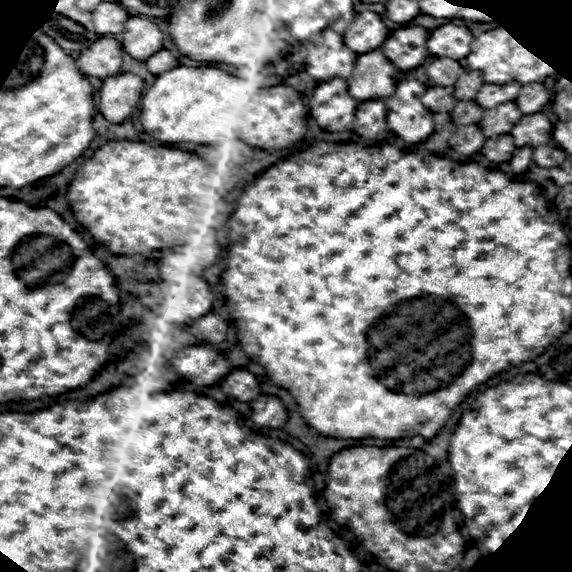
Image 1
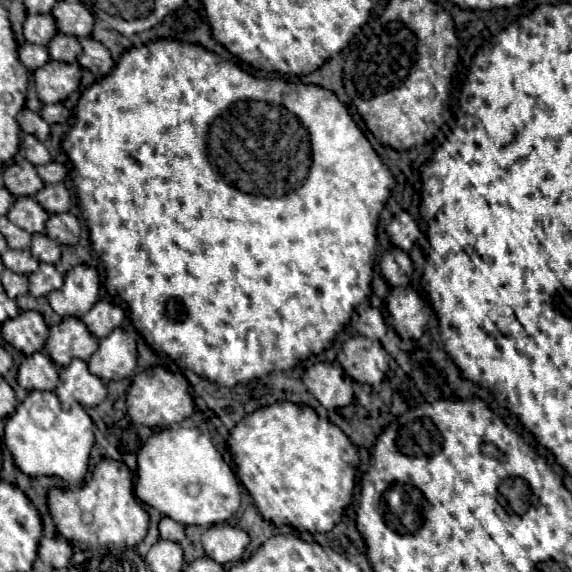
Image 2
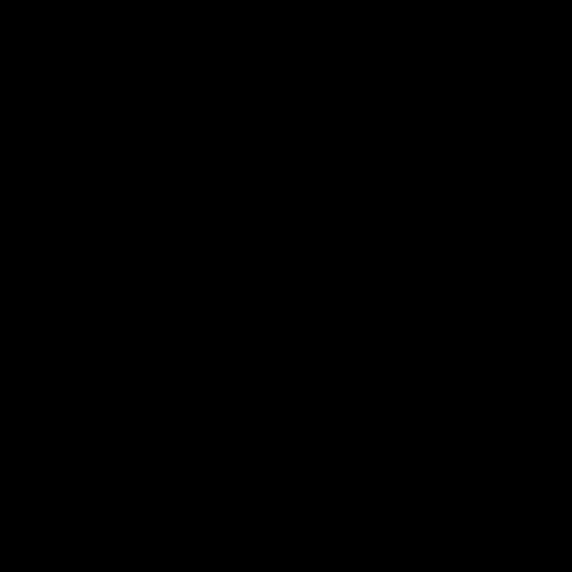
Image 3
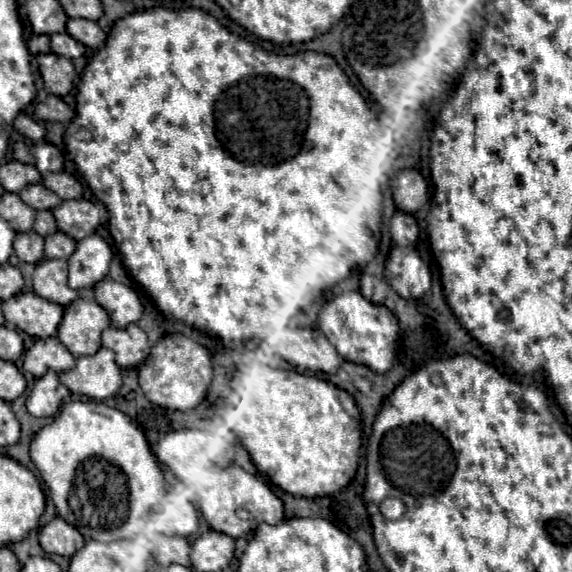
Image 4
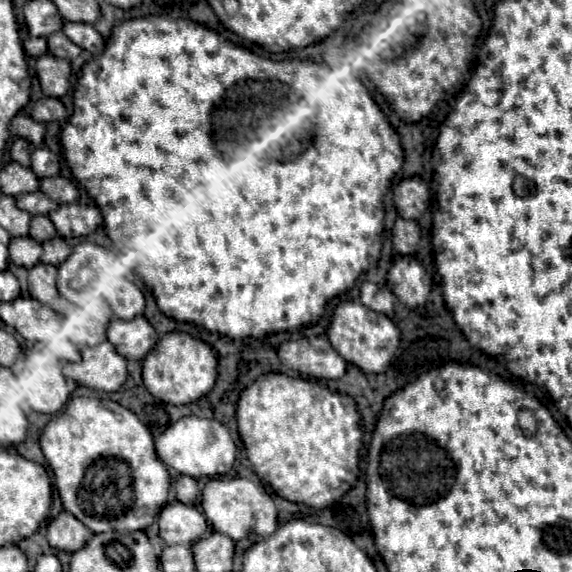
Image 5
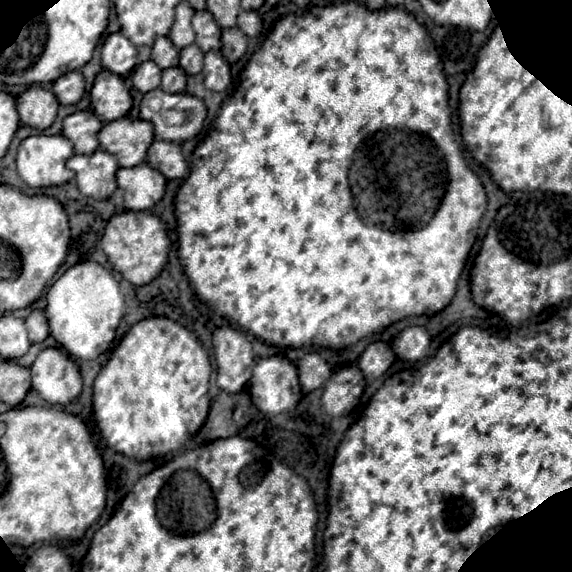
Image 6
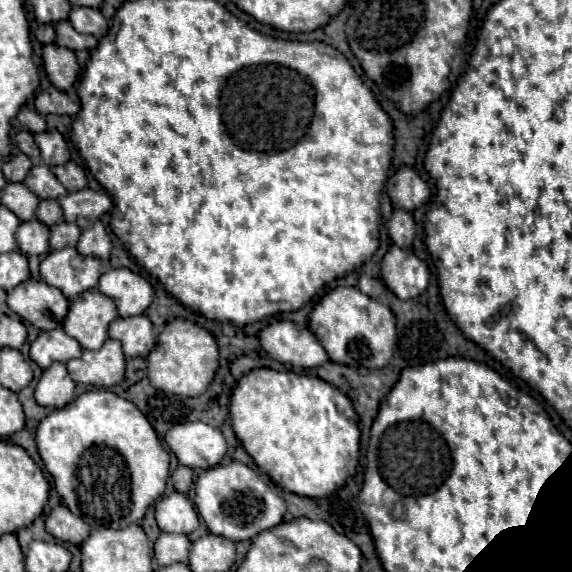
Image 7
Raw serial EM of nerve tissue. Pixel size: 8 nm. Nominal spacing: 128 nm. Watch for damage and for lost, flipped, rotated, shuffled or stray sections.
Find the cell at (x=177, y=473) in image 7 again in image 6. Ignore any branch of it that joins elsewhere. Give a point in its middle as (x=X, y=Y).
(x=36, y=326)

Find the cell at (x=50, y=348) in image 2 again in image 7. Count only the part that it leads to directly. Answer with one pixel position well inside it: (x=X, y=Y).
(x=88, y=318)

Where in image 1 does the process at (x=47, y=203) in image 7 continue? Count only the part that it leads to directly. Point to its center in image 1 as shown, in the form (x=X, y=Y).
(x=468, y=112)

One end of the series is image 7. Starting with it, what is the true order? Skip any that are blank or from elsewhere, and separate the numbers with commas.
7, 4, 5, 6, 1, 2

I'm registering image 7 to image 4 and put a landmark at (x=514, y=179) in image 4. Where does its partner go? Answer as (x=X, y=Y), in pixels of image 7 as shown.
(x=511, y=185)

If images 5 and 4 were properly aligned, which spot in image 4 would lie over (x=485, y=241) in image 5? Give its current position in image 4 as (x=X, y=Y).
(x=483, y=240)

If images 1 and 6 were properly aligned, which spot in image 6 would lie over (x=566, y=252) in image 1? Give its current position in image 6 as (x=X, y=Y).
(x=349, y=13)

